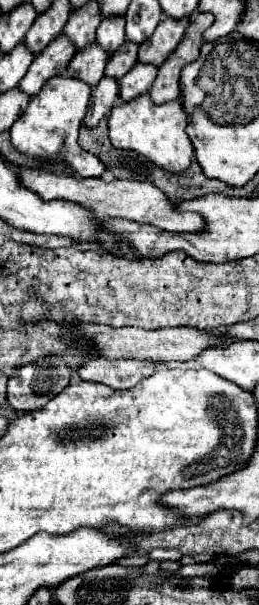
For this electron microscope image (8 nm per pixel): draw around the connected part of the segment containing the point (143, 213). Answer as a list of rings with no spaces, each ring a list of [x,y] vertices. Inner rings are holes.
[[[19,169],[19,177],[21,183],[35,191],[37,195],[41,195],[41,199],[45,201],[53,201],[53,199],[65,199],[65,201],[75,201],[83,207],[93,209],[99,217],[117,217],[117,219],[129,219],[129,221],[137,221],[137,223],[147,223],[147,225],[155,225],[159,229],[165,231],[173,231],[173,233],[201,233],[205,231],[205,219],[197,213],[191,211],[179,211],[175,207],[173,201],[169,201],[169,197],[159,189],[153,187],[153,183],[139,183],[139,181],[103,181],[101,177],[79,177],[79,175],[55,175],[43,169]]]

